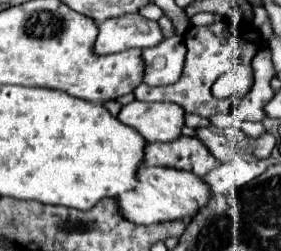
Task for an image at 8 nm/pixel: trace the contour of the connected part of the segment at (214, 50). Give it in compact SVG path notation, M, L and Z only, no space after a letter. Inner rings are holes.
M223 20L207 24L207 26L191 26L185 32L185 46L187 46L187 58L185 58L185 68L181 74L181 80L171 86L157 86L151 88L147 84L141 84L135 90L137 100L145 102L175 102L185 108L185 112L199 114L205 118L211 118L219 112L219 106L215 104L211 96L211 86L213 82L225 74L227 70L235 70L239 66L249 66L251 58L255 56L259 48L259 38L239 38L231 32L231 26Z

